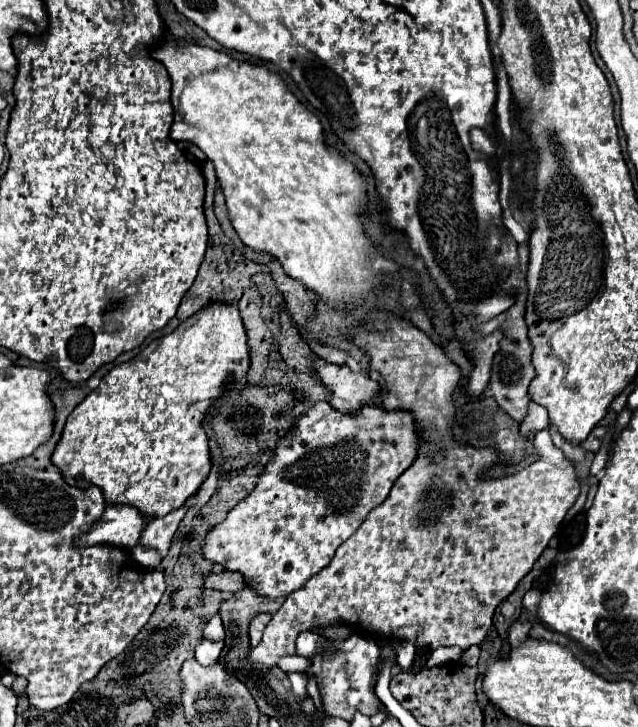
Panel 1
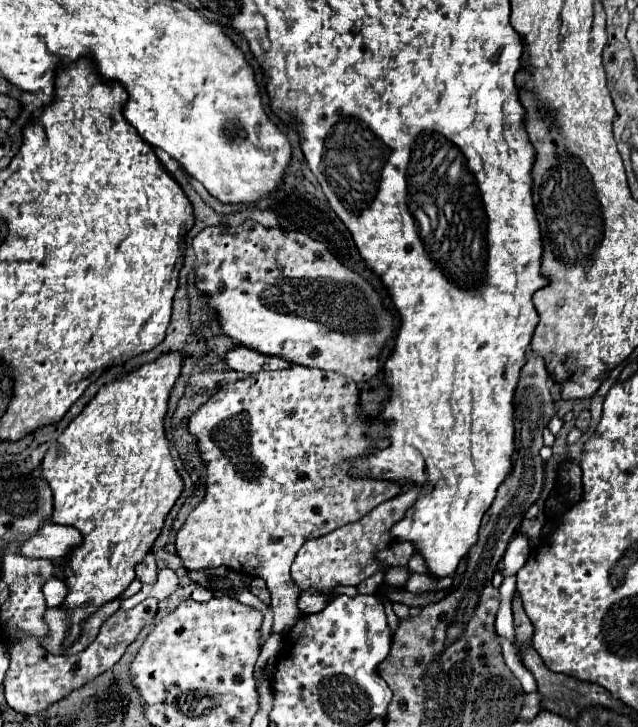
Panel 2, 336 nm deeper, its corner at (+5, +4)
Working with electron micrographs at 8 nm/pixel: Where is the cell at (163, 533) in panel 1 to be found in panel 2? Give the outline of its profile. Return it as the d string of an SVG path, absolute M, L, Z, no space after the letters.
M150 551L142 563L136 565L136 577L142 581L142 583L154 583L156 581L156 573L158 573L158 567L156 567L156 559L154 559L154 553Z

